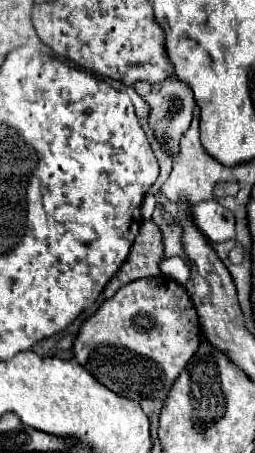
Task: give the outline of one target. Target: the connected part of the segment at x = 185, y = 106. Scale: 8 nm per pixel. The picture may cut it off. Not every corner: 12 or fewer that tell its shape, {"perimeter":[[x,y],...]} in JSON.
{"perimeter":[[176,76],[136,82],[164,150],[192,122],[192,90]]}

